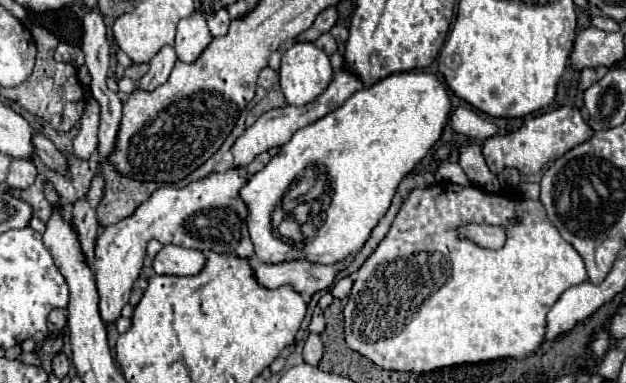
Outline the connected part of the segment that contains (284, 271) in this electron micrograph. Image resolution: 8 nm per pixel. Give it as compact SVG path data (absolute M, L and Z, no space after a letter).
M294 260L294 262L282 262L282 264L258 262L254 264L252 270L258 284L268 290L290 284L298 294L312 296L314 292L330 288L340 268L342 268L340 264L322 266L322 264L310 264L304 260Z

